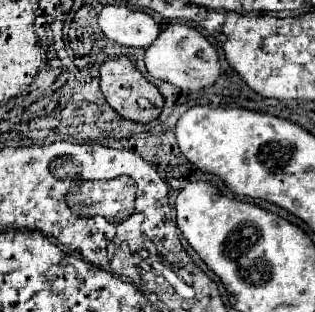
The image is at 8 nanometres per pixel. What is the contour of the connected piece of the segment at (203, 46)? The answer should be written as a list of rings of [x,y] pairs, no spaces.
[[[172,24],[160,32],[158,40],[150,48],[146,48],[146,70],[152,78],[170,82],[178,88],[202,90],[218,80],[222,66],[214,46],[196,28],[188,24]]]

